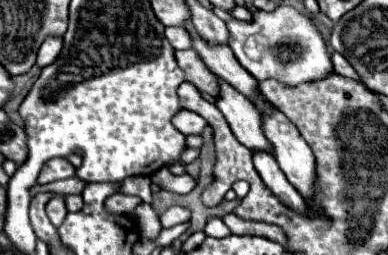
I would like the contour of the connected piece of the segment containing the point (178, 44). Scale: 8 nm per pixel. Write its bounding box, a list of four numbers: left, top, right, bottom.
[164,26,192,50]

